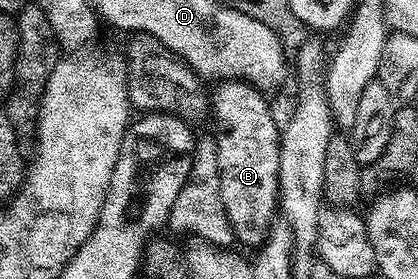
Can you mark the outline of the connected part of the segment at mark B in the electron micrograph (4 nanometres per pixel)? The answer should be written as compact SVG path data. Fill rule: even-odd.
M234 80L234 81L218 82L218 84L214 86L214 88L215 88L215 93L213 89L213 92L210 94L210 97L209 97L209 105L210 105L210 108L213 110L213 117L215 113L215 130L213 130L213 136L215 138L215 142L217 143L217 163L219 164L219 174L221 175L221 203L225 207L225 215L229 215L229 223L231 224L231 226L233 227L233 231L235 232L235 241L238 242L238 244L241 243L243 245L253 245L253 247L259 247L261 244L263 244L263 241L269 235L271 226L276 224L277 208L280 206L280 200L279 200L279 134L281 132L281 125L280 125L280 122L278 123L275 122L275 117L273 114L271 114L271 109L269 106L267 106L266 99L263 98L266 96L264 96L264 94L260 92L260 90L256 89L254 85L248 85L247 82L245 81Z

